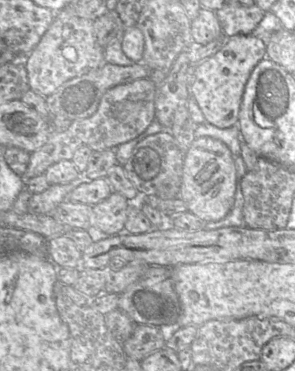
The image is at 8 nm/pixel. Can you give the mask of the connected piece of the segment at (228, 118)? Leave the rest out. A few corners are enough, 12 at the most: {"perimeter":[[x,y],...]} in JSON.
{"perimeter":[[253,34],[194,67],[189,97],[207,123],[238,124],[245,85],[267,58]]}

